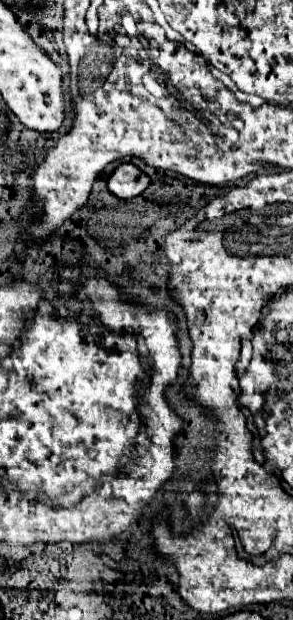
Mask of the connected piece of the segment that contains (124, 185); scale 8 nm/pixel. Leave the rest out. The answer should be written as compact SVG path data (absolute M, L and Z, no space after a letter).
M122 163L108 177L108 191L118 199L138 197L150 185L150 177L144 175L136 165Z

